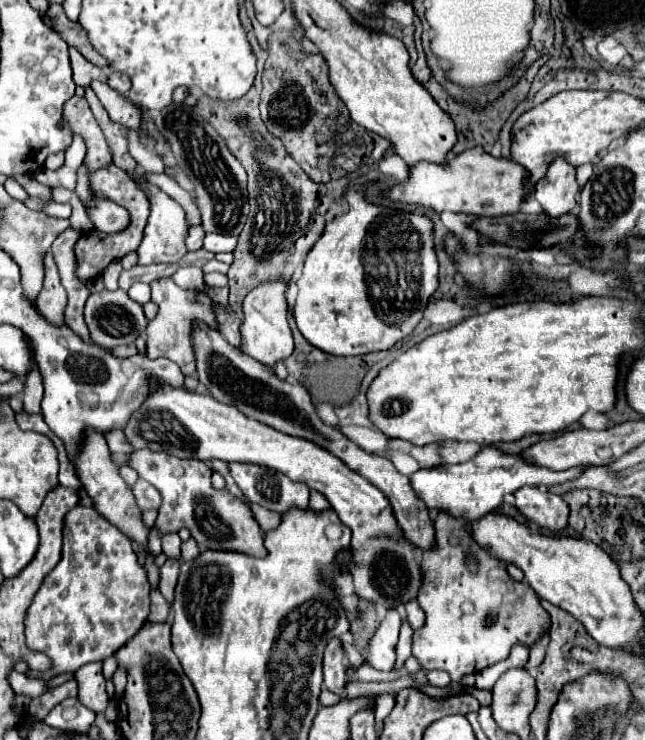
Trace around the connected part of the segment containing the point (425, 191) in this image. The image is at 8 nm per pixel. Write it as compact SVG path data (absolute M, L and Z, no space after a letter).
M481 147L467 149L459 153L453 161L445 163L427 163L419 161L409 167L409 177L403 183L391 185L381 193L381 197L391 199L401 205L419 205L429 207L435 213L453 211L467 215L505 215L515 213L521 207L521 197L525 197L525 189L521 189L521 181L525 181L525 171L511 159L495 159L485 153Z

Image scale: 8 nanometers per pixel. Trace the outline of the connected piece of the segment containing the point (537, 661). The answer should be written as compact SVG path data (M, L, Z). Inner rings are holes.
M545 633L545 637L537 643L537 649L533 649L533 651L529 653L527 663L523 665L525 671L533 671L533 669L537 669L537 667L543 663L543 659L545 659L545 645L547 645L547 643L549 643L549 635Z

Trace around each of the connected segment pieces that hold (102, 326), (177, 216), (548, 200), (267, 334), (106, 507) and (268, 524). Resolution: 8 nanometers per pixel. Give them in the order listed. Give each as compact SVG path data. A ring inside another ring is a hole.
M117 289L117 291L99 291L99 293L91 293L87 303L85 303L85 323L89 327L89 335L97 345L105 345L105 347L117 347L117 345L127 345L133 343L139 333L145 331L147 319L143 315L143 307L137 305L125 291Z
M137 179L137 183L141 187L145 187L145 191L151 197L151 215L145 227L145 237L141 241L141 249L139 253L139 265L153 265L153 263L179 263L183 259L183 255L187 253L185 247L185 239L187 239L187 221L185 221L185 211L183 207L171 199L169 195L161 193L157 187Z
M559 157L559 161L553 161L547 175L537 183L535 199L549 217L561 217L575 209L577 193L579 185L575 181L575 169L573 165L565 165Z
M277 279L271 283L263 283L255 287L243 301L243 325L241 325L241 335L243 335L243 347L241 351L247 353L253 359L259 359L261 363L273 367L279 359L287 359L293 353L293 337L287 321L287 287L289 283L285 279Z
M93 433L93 437L89 437L89 445L85 445L85 453L81 453L81 457L77 457L77 477L79 481L85 485L87 495L93 501L93 509L107 519L111 525L117 525L117 529L133 539L137 545L141 545L145 549L145 573L149 579L151 589L159 589L159 567L155 565L155 557L151 555L151 551L147 549L147 537L149 537L149 527L143 523L143 511L137 507L135 503L135 495L131 491L131 487L121 479L117 465L111 459L111 451L107 447L105 437L97 437L97 433Z
M249 503L249 509L251 509L251 513L255 515L255 519L257 519L257 523L259 523L259 527L261 527L263 531L275 529L275 527L279 525L279 521L281 521L281 515L279 515L279 513L275 513L275 511L269 511L269 509L261 507L261 505Z

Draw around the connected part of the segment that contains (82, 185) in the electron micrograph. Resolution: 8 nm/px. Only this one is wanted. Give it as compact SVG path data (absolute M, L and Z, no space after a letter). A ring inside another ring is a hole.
M84 164L79 167L77 172L77 186L75 192L82 202L88 201L92 196L89 190L89 176Z

